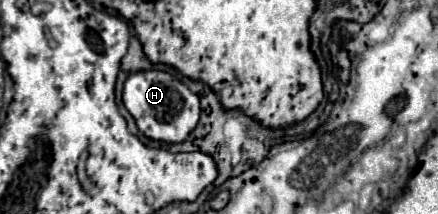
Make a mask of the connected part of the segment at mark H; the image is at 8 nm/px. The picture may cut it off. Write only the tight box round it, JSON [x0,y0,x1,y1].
[122,70,200,144]

